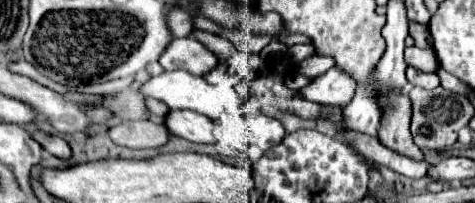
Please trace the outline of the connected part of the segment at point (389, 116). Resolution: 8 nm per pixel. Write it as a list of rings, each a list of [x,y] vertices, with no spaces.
[[[405,93],[387,95],[383,99],[383,123],[379,127],[379,141],[395,153],[423,161],[423,151],[413,143],[409,133],[411,121],[411,101]]]

